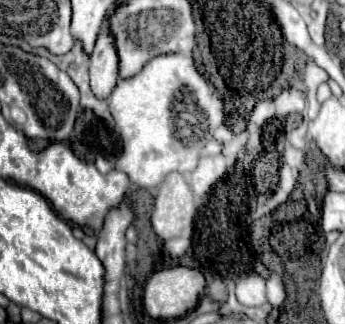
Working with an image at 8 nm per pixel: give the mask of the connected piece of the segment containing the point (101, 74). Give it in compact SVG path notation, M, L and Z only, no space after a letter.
M102 27L98 43L94 47L94 53L90 57L90 89L98 99L108 99L118 83L118 55L114 51L114 37Z

